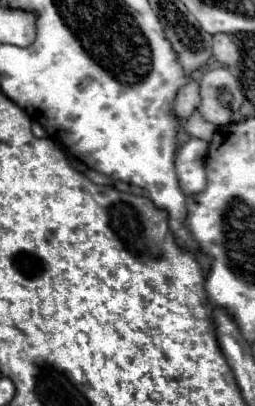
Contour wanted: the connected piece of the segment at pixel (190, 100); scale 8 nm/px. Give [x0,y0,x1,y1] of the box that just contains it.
[174,81,200,117]

